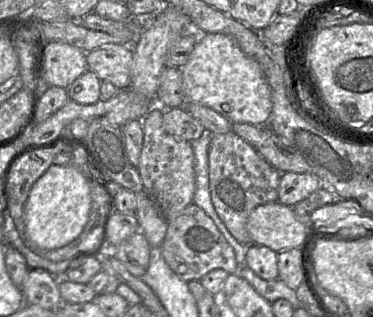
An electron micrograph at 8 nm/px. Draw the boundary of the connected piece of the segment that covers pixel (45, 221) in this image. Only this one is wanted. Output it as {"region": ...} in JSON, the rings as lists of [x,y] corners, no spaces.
{"region":[[[52,164],[33,184],[24,206],[26,238],[38,250],[54,250],[75,240],[89,219],[90,183],[77,168]]]}

